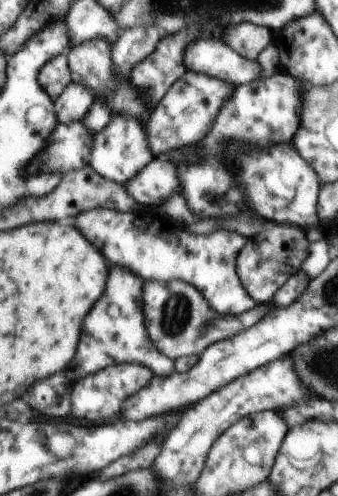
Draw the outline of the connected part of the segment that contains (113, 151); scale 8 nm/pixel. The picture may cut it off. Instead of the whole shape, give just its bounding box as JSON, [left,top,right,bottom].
[89,114,156,186]

